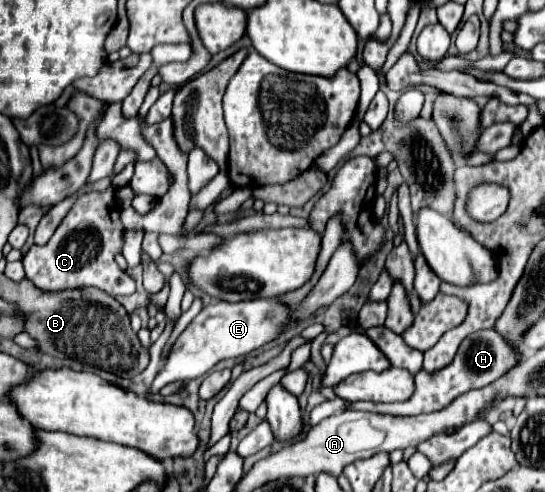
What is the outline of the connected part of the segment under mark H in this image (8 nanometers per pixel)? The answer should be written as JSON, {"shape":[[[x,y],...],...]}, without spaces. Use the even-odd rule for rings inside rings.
{"shape":[[[496,328],[478,330],[470,336],[466,336],[450,364],[436,372],[420,370],[416,374],[416,390],[410,400],[398,402],[398,404],[372,404],[372,402],[348,402],[348,410],[364,410],[364,412],[376,412],[376,414],[390,414],[390,416],[416,416],[416,414],[428,414],[434,410],[442,410],[446,404],[450,404],[456,396],[462,392],[484,388],[496,378],[504,376],[510,368],[514,368],[522,358],[522,352],[510,344],[502,334],[496,332]]]}

